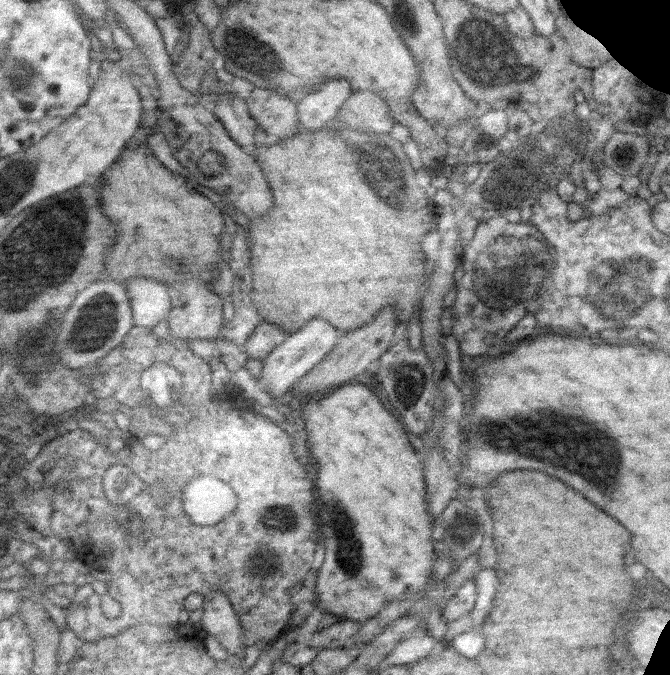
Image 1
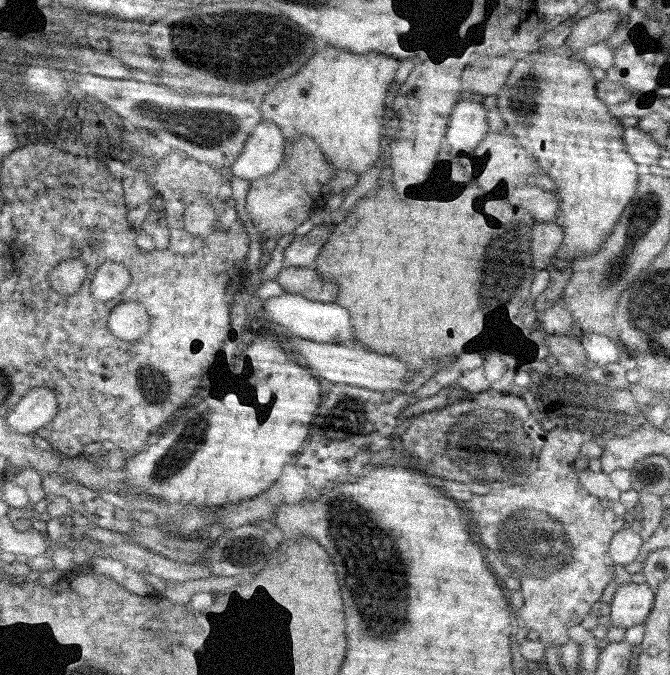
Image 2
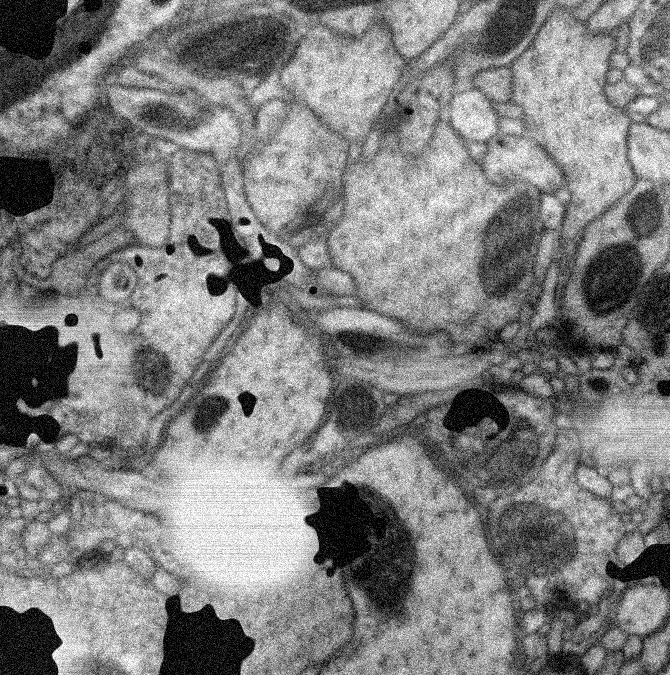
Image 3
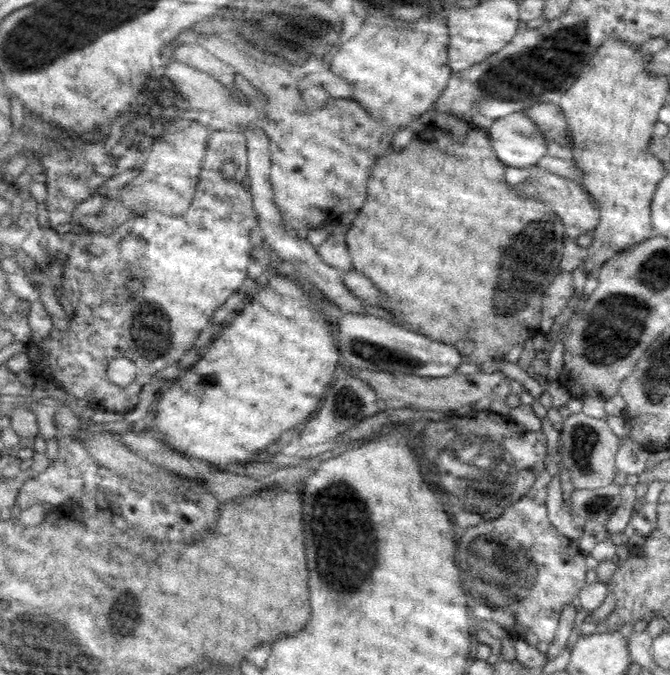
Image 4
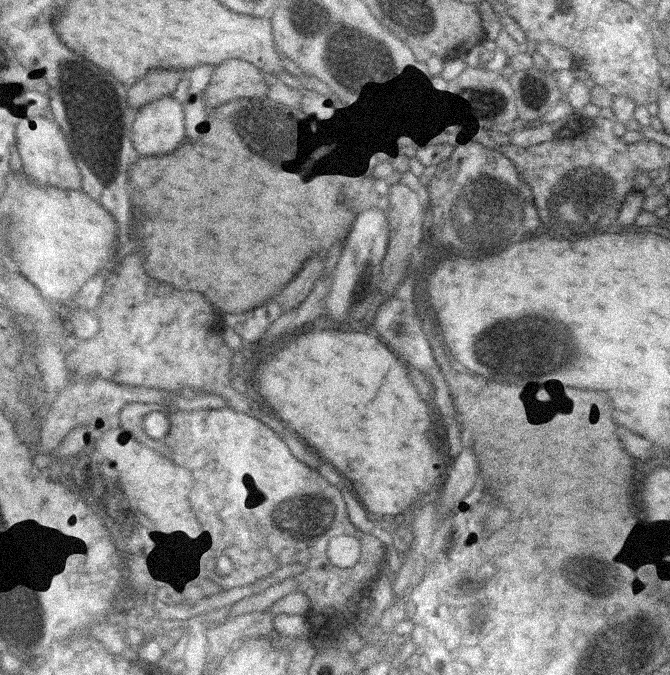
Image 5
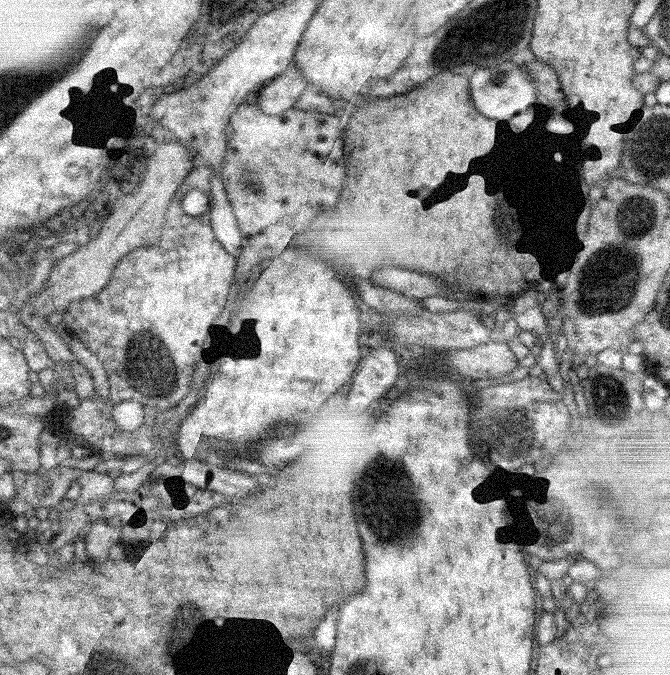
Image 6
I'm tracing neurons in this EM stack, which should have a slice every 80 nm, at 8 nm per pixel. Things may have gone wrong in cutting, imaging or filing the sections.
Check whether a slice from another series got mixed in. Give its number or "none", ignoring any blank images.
none

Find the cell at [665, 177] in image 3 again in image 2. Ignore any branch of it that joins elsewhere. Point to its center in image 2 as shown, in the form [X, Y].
[644, 151]

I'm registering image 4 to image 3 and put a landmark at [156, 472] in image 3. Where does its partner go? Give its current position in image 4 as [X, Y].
[136, 440]

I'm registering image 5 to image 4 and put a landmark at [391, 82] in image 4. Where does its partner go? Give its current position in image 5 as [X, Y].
[87, 253]

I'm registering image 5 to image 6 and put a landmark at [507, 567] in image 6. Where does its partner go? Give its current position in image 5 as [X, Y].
[614, 247]

